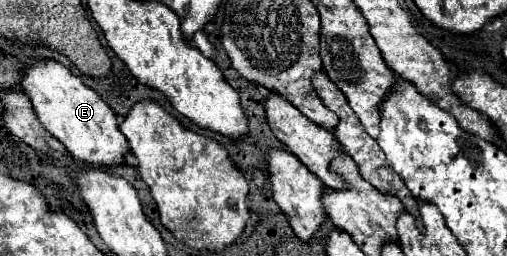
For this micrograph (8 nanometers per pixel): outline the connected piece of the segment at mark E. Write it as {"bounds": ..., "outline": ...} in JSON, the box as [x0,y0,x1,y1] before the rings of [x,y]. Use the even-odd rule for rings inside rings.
{"bounds":[21,61,129,167],"outline":[[[37,61],[33,67],[27,69],[21,85],[23,91],[29,95],[43,127],[65,145],[73,159],[93,167],[113,167],[125,163],[125,157],[129,155],[129,143],[119,131],[117,115],[67,67],[55,61]]]}

